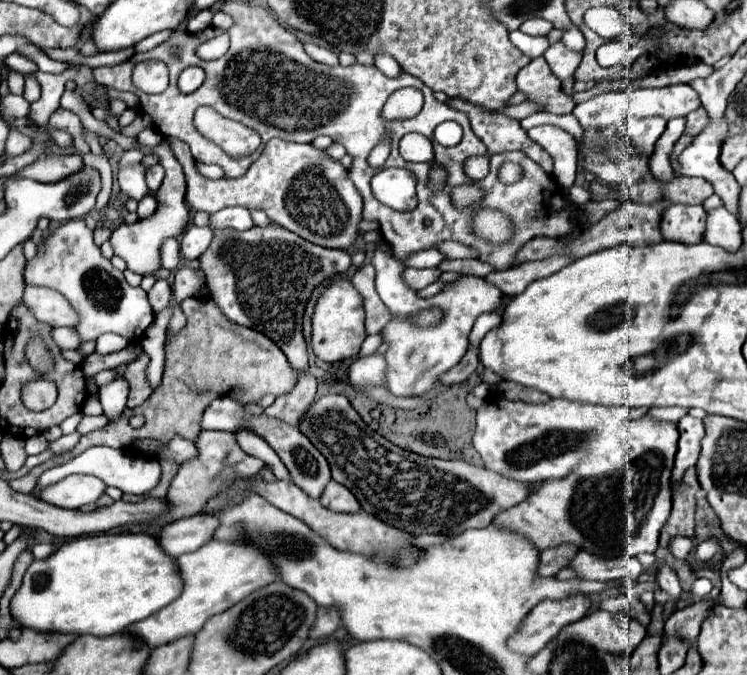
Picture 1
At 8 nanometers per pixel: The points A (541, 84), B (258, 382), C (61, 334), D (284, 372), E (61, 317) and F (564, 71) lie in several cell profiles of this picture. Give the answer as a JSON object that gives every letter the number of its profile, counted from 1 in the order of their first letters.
{"A":1,"B":2,"C":3,"D":2,"E":4,"F":5}

